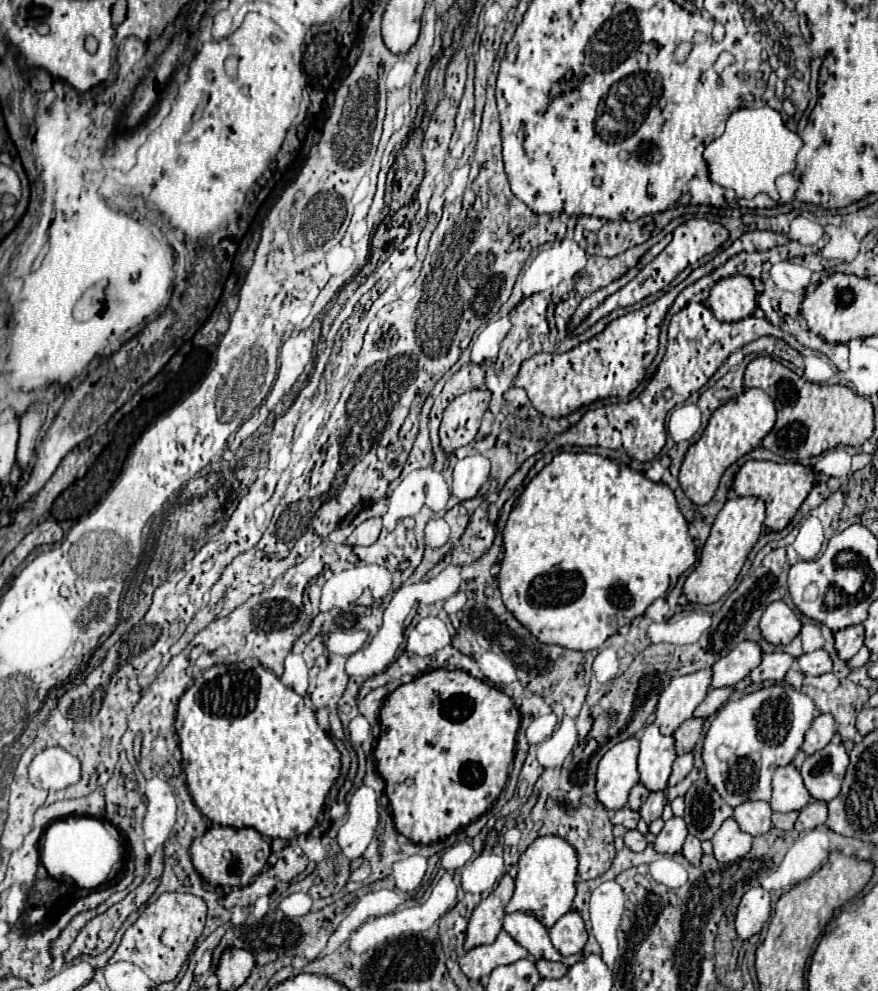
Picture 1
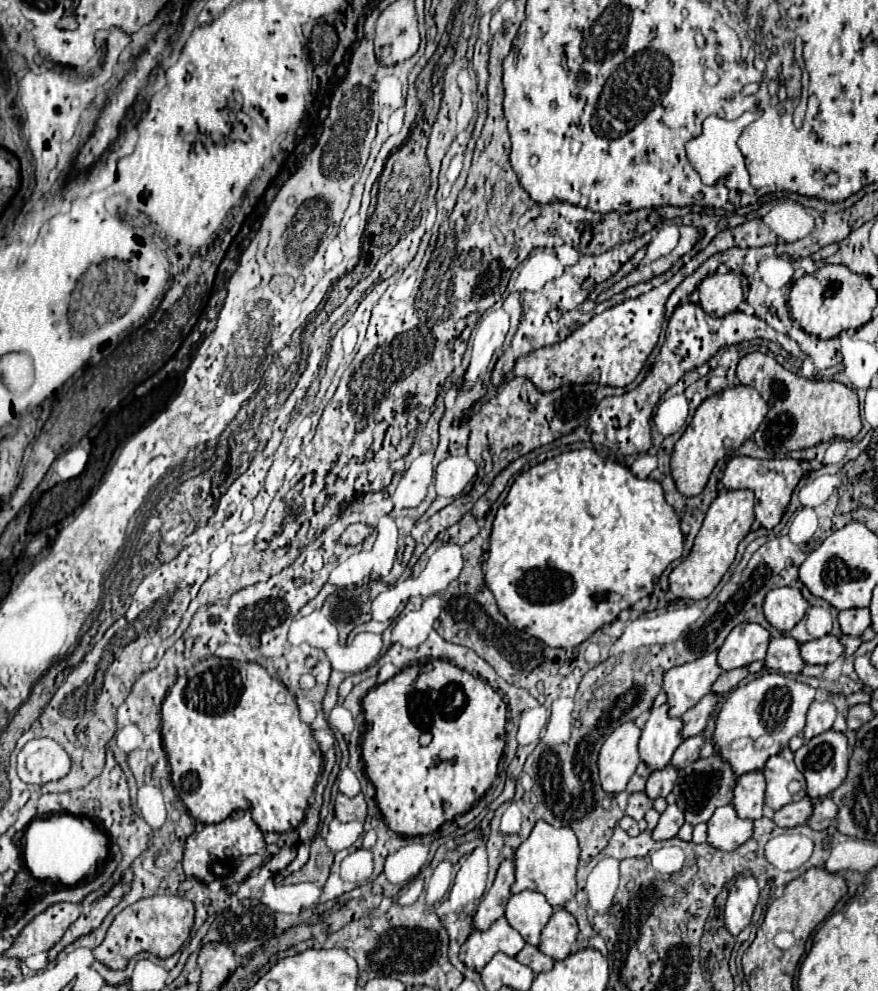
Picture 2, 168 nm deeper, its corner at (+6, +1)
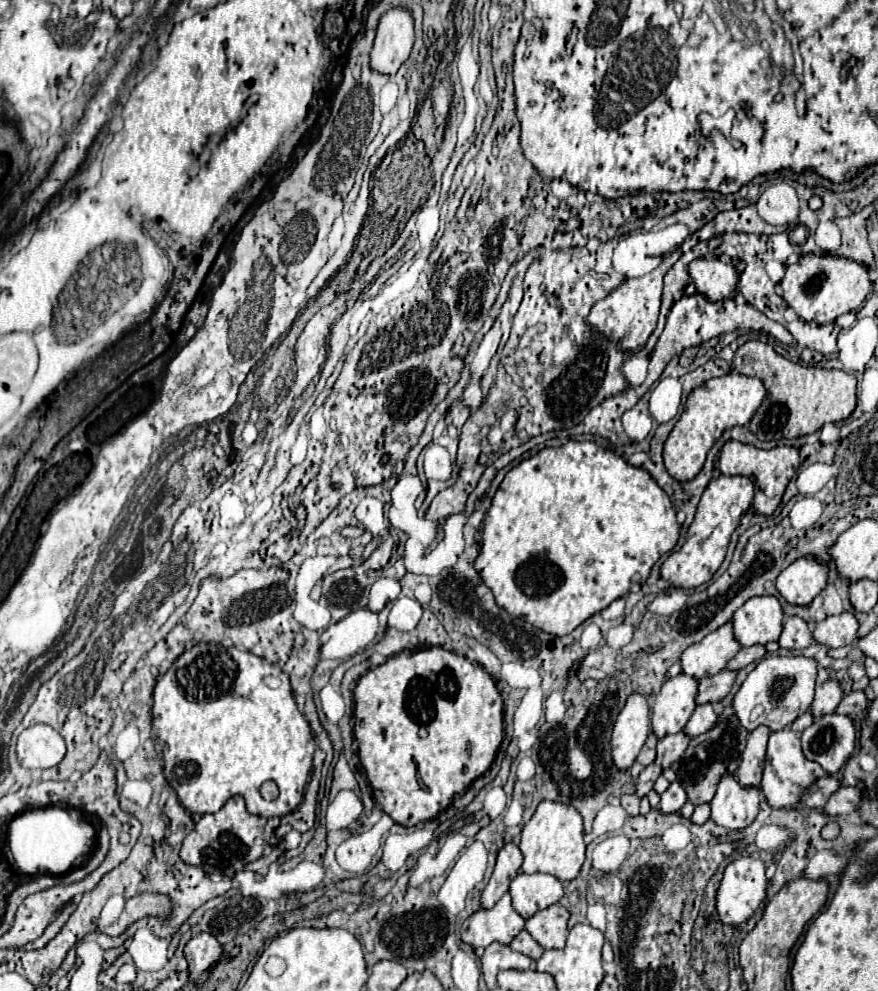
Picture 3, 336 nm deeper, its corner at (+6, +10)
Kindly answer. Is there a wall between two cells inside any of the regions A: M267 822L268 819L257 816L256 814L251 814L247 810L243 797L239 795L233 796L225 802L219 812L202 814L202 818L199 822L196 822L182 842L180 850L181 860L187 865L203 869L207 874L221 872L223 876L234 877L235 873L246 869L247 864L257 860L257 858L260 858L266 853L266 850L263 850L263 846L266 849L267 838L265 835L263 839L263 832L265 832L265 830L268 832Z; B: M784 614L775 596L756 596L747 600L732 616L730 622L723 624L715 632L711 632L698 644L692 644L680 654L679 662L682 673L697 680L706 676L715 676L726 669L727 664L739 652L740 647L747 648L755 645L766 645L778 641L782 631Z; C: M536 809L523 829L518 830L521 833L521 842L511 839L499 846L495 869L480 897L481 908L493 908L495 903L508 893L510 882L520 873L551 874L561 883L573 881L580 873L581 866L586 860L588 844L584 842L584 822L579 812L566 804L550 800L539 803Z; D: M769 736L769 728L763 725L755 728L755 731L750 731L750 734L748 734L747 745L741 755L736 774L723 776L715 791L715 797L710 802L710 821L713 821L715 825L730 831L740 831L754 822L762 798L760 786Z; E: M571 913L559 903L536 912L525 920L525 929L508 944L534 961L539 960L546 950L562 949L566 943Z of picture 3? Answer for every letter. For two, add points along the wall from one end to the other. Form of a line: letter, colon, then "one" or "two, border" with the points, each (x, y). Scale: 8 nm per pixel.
A: one
B: two, border (731, 621), (731, 631), (734, 640), (740, 646)
C: two, border (517, 842), (516, 844), (522, 855), (520, 872)
D: two, border (736, 774), (735, 778), (741, 785), (759, 789)
E: two, border (526, 929), (535, 940), (545, 950)

